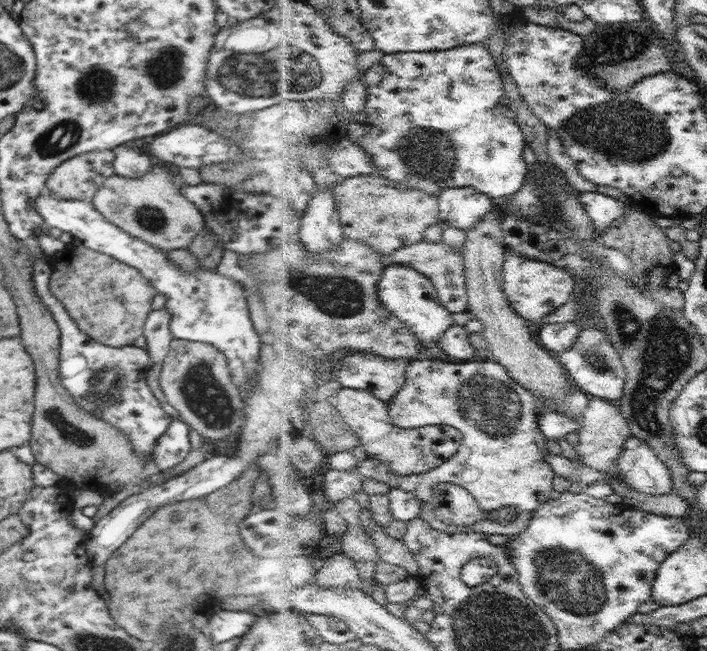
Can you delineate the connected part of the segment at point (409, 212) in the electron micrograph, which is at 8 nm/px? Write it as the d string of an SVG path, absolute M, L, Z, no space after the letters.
M380 174L348 178L335 187L345 236L367 242L383 255L421 243L428 228L442 223L438 194L412 189Z

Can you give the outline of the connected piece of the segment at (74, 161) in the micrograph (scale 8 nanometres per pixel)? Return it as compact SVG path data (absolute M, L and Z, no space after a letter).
M96 150L86 154L78 154L66 162L62 162L52 174L50 174L45 193L52 196L58 195L64 200L91 200L94 194L104 184L106 178L114 176L114 153L111 150Z

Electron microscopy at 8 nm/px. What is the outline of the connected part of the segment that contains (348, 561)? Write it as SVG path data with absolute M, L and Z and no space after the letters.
M337 552L329 558L329 563L320 572L313 573L311 579L322 586L350 586L361 588L362 576L354 559L344 552Z

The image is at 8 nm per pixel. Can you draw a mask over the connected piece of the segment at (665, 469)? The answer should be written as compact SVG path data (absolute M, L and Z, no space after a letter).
M634 435L626 443L616 464L617 474L644 494L675 491L671 468L652 445Z

